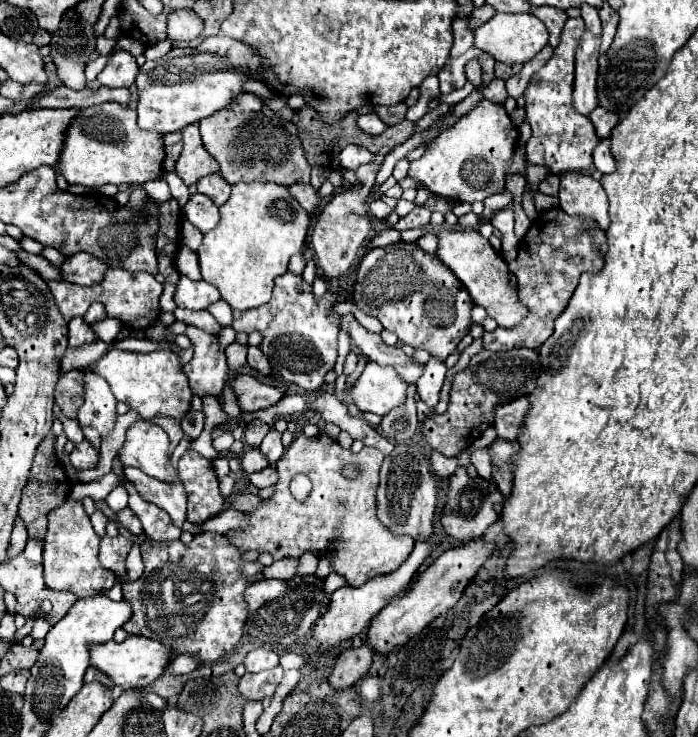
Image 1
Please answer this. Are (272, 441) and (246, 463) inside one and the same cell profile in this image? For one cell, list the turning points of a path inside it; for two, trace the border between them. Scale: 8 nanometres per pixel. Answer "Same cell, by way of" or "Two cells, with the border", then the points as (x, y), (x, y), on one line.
Two cells, with the border (259, 448), (263, 452), (263, 455), (265, 455), (265, 457), (268, 457), (269, 461), (273, 465)

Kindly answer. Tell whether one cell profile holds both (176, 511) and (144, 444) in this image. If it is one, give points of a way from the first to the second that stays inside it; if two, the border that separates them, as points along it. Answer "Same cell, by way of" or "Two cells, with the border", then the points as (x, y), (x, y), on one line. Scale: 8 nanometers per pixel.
Two cells, with the border (124, 466), (137, 467), (145, 475), (168, 484), (179, 482)

